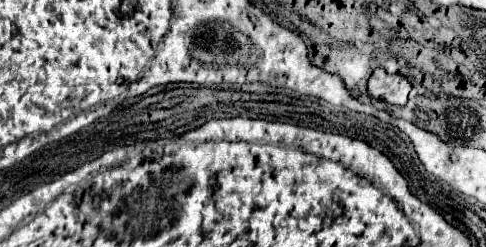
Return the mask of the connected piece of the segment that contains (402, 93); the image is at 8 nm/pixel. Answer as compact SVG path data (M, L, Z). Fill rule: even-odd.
M378 67L368 81L368 93L374 99L386 101L388 105L406 105L410 93L410 81L400 73L390 75L382 67Z

